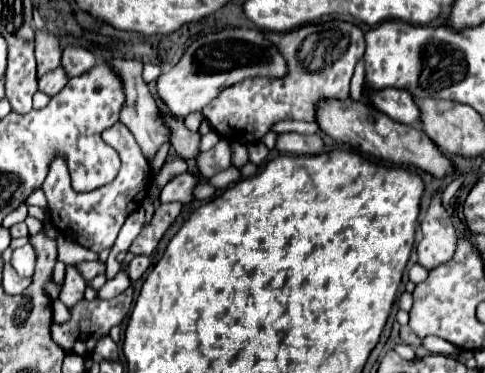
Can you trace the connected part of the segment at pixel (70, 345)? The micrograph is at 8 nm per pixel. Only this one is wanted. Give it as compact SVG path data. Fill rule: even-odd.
M133 287L125 289L121 295L109 299L109 301L103 301L99 297L93 299L93 301L85 301L84 298L70 310L71 319L69 319L69 323L65 323L65 325L53 323L51 337L57 345L61 345L61 349L65 353L75 353L75 355L81 355L81 357L89 357L93 353L93 347L95 347L97 339L101 335L107 335L113 325L119 325L127 317L127 313L131 309L131 303L133 303Z

